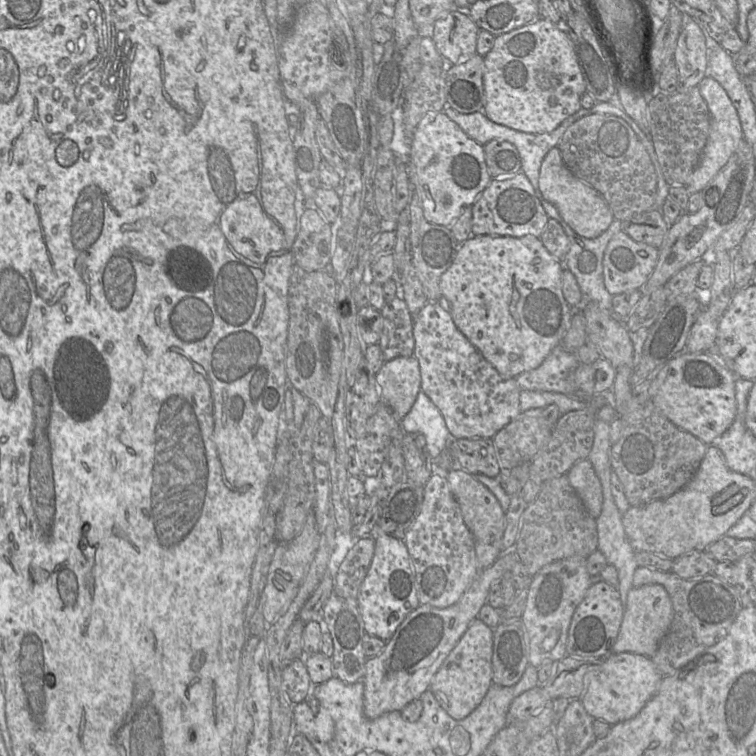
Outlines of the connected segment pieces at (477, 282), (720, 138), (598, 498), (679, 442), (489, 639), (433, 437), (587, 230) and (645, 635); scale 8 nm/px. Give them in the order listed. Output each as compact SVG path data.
M472 235L464 241L450 267L440 277L440 290L442 297L451 304L451 317L460 332L481 353L481 355L506 378L516 378L519 374L533 370L540 366L550 352L559 344L569 327L574 309L566 302L562 292L562 273L565 268L564 262L551 255L543 245L540 237L525 235L522 237L494 236L494 235Z
M705 76L698 87L710 112L710 130L700 160L686 184L686 189L690 195L701 192L716 177L743 139L737 110L723 87L711 76Z
M585 459L577 462L566 476L587 512L597 519L602 511L602 486L590 461Z
M621 366L616 368L612 386L614 393L614 409L617 417L623 421L621 437L611 446L611 466L624 487L624 494L631 506L646 505L654 500L667 498L692 479L698 470L709 445L673 424L649 399L645 403L637 403L632 396L630 384L632 368Z
M476 617L432 678L430 690L440 706L455 720L471 714L492 685L493 636L494 630Z
M421 390L410 411L401 419L400 426L406 434L425 437L426 451L432 460L452 441L442 414Z
M558 147L551 148L542 161L539 189L544 199L555 206L564 221L581 237L588 239L598 237L608 229L615 219L601 194L577 178L566 167Z
M648 584L632 588L627 595L623 620L612 653L634 653L652 657L660 641L668 632L674 616L671 598L660 584Z

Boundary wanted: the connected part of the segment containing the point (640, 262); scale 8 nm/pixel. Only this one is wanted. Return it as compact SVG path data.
M623 230L609 241L603 257L607 291L615 296L642 288L656 267L659 249L636 242Z

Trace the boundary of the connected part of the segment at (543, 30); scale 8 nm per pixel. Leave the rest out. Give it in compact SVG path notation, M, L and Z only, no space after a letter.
M544 18L495 36L492 49L483 57L484 114L493 122L531 133L549 133L565 119L576 113L586 92L585 81L572 41L563 29L563 22L553 24Z

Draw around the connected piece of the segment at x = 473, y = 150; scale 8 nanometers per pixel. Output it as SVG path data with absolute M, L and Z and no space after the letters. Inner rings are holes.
M443 111L428 112L411 136L408 159L409 179L422 204L424 218L433 224L450 227L467 206L472 206L492 180L479 144Z

